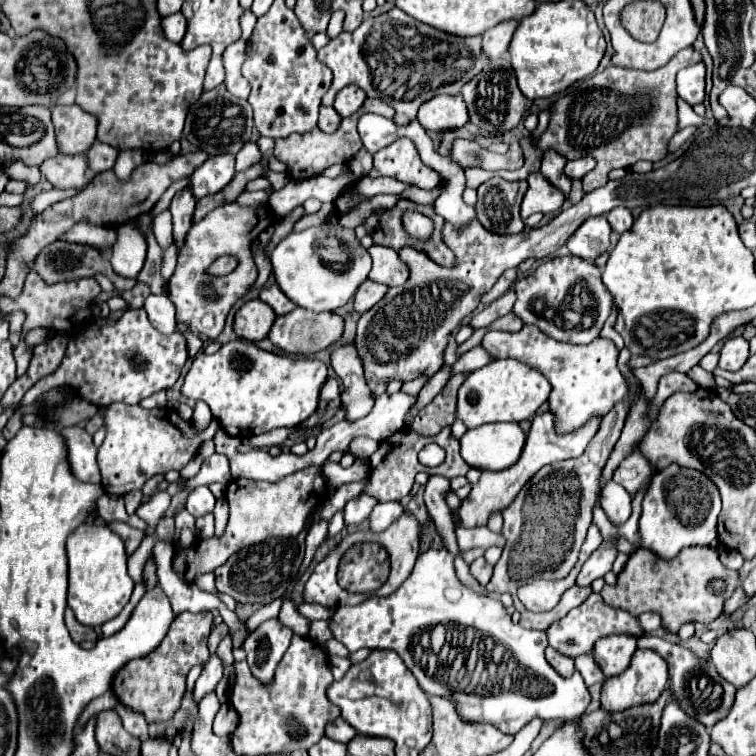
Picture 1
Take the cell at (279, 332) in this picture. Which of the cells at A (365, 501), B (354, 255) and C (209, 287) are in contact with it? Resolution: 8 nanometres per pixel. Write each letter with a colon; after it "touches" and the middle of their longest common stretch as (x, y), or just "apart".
A: apart
B: touches (313, 311)
C: apart

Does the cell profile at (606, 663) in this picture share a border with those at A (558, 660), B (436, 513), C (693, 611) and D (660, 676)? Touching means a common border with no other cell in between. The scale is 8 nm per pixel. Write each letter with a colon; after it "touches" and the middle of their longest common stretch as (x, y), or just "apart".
A: apart
B: apart
C: apart
D: touches (625, 669)

